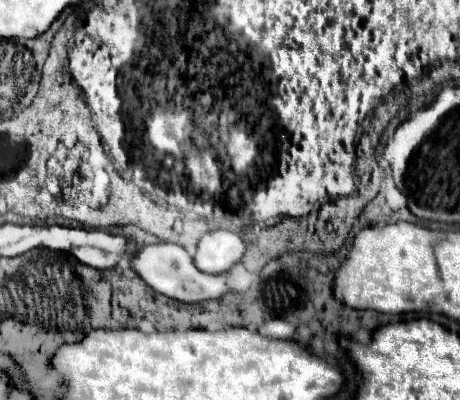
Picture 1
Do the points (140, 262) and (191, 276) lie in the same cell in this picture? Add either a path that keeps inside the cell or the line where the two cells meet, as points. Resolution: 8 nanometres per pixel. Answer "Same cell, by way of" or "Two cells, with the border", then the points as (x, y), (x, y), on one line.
Same cell, by way of (166, 269)

